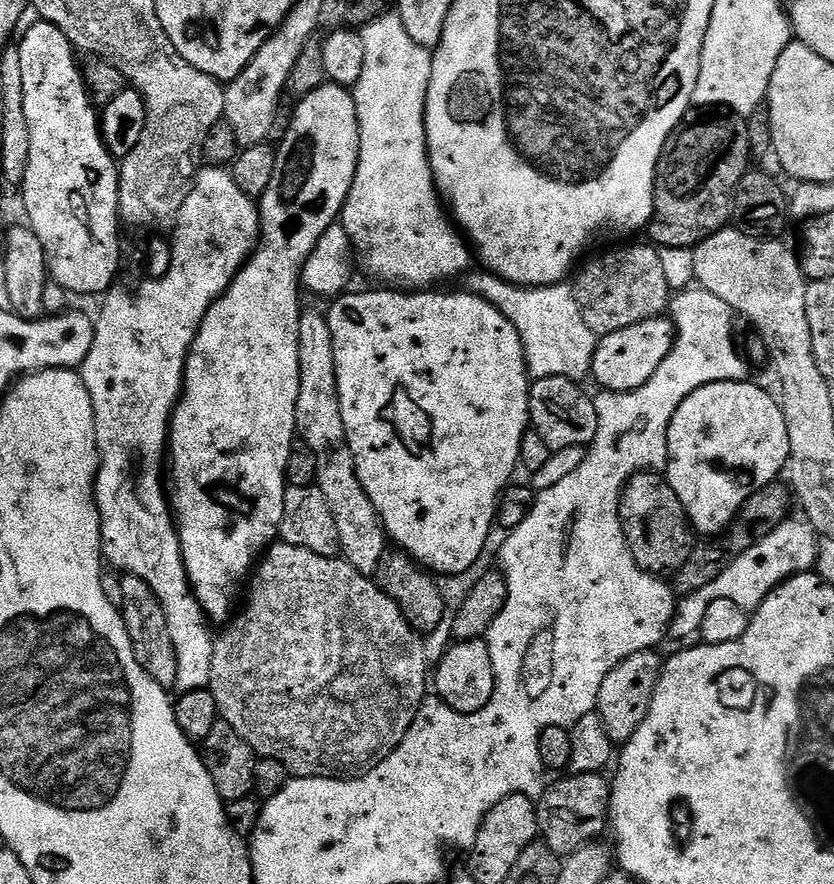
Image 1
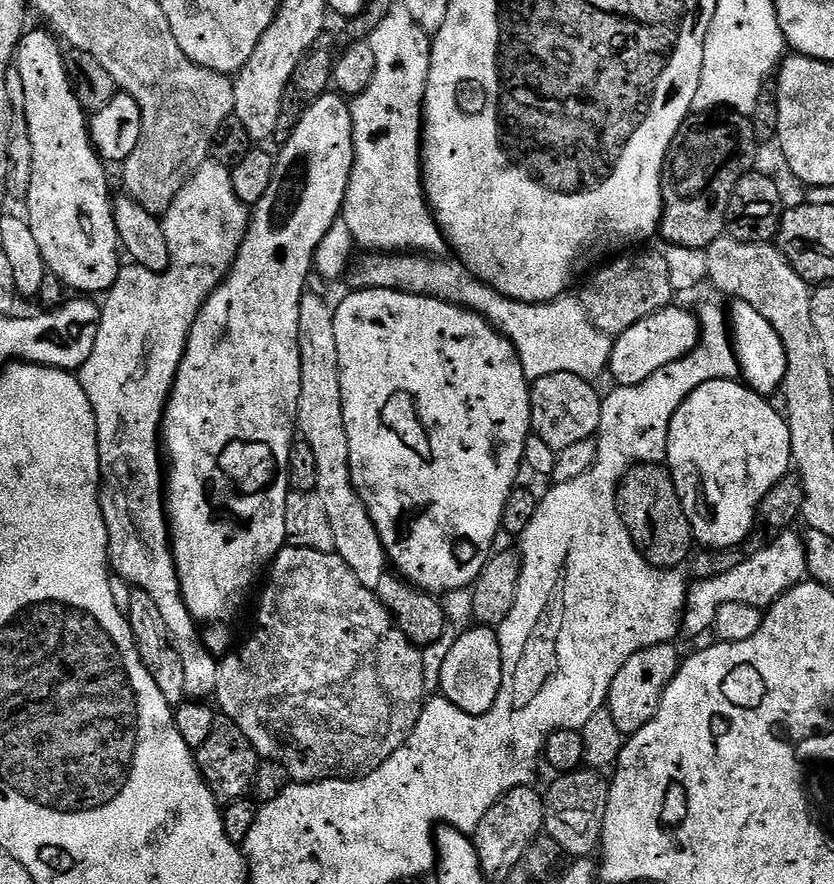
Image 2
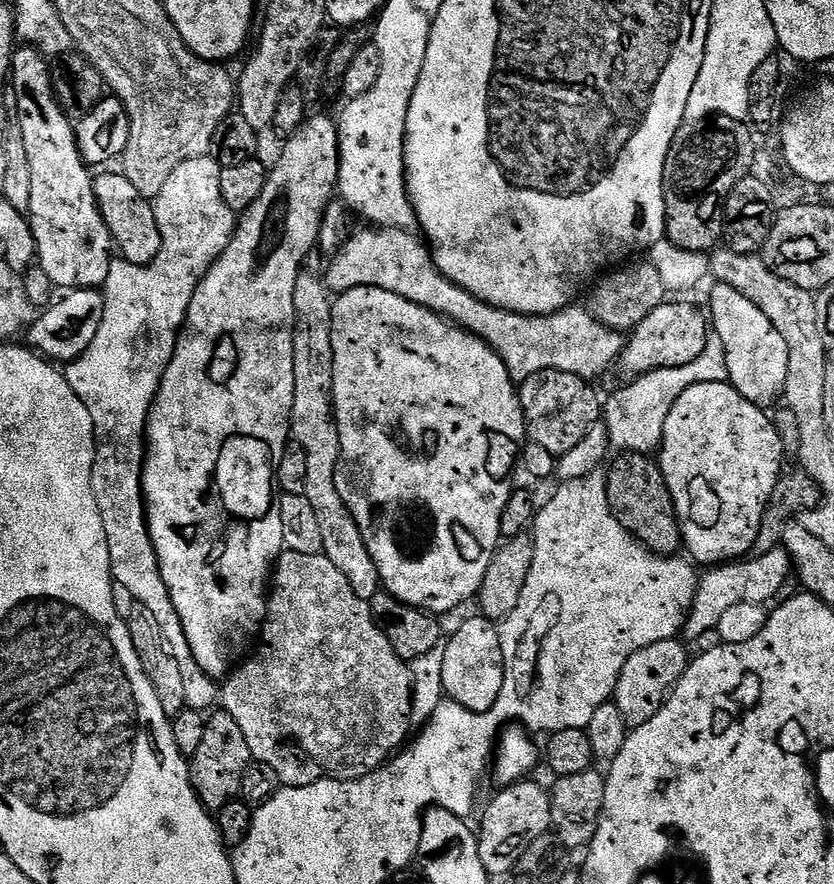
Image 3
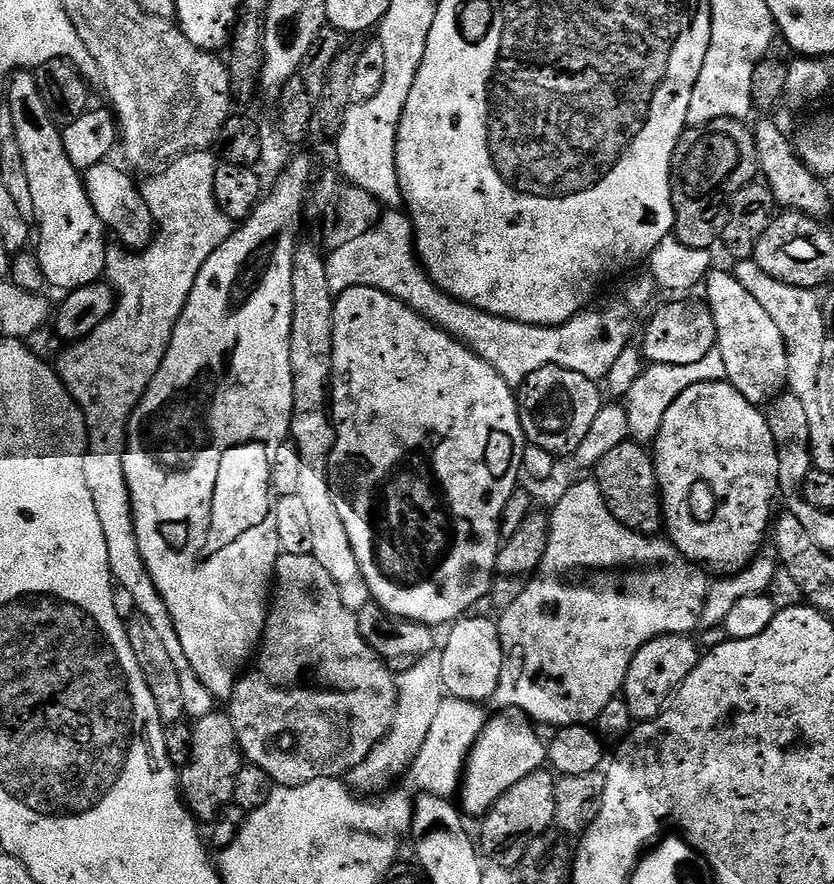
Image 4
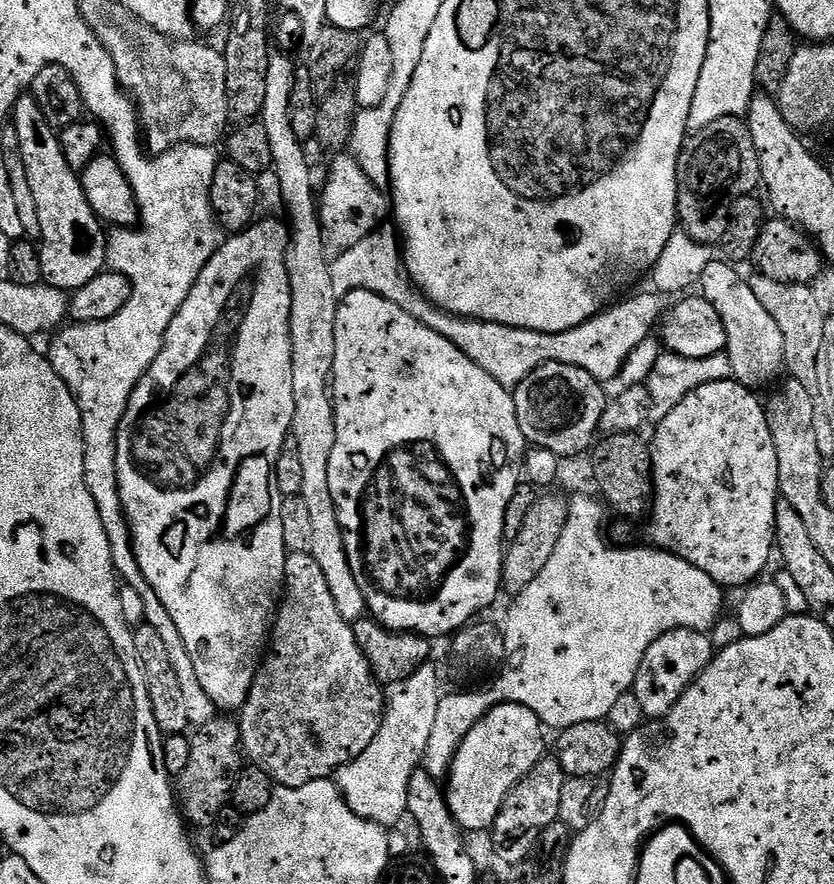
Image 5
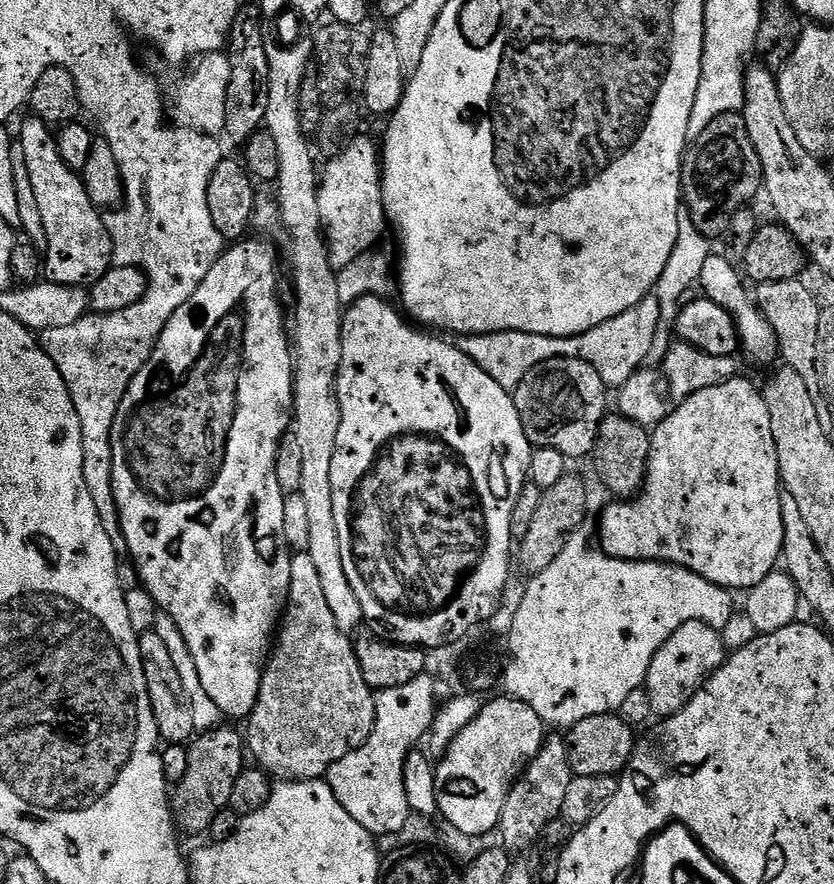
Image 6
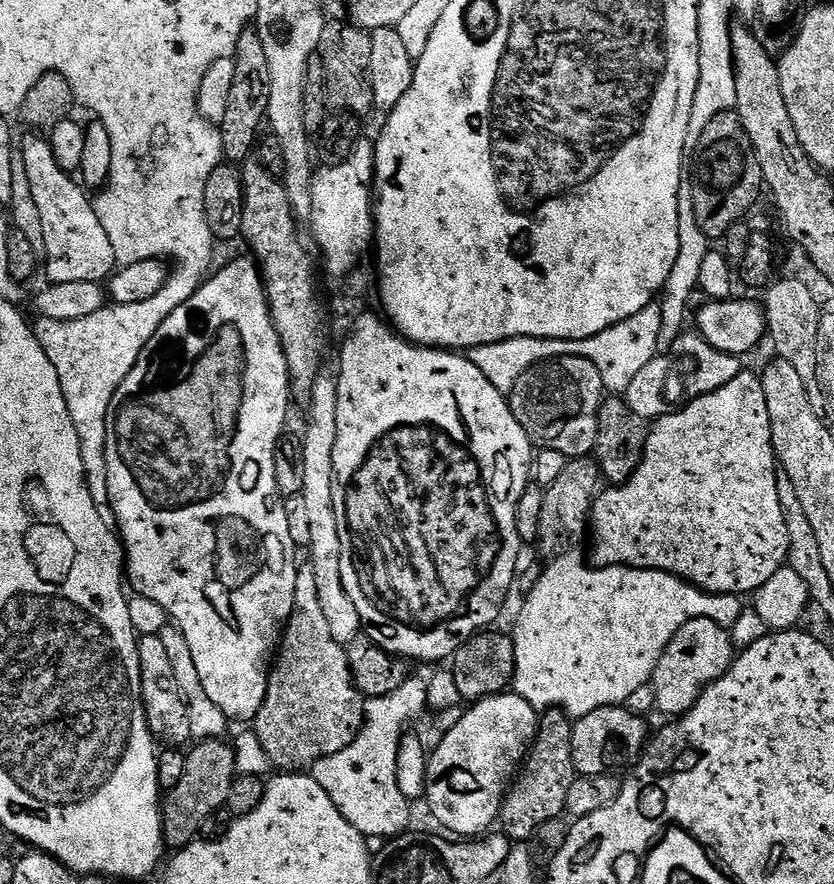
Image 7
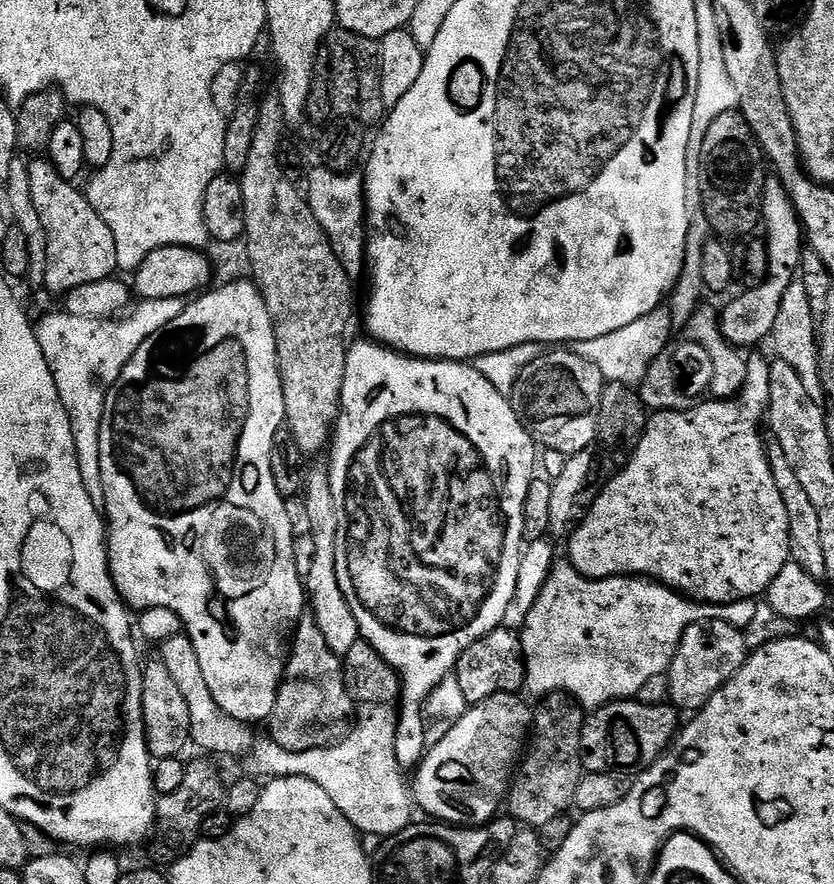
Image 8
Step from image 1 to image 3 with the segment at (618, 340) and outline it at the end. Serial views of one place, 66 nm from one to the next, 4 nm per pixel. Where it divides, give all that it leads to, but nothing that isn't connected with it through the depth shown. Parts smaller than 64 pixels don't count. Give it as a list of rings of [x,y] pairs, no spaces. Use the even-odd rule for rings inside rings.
[[[665,302],[654,310],[654,314],[646,314],[637,328],[632,329],[624,345],[624,351],[618,357],[618,368],[635,378],[645,372],[653,372],[659,368],[677,368],[686,366],[706,350],[706,342],[710,335],[710,320],[692,304],[671,304]]]

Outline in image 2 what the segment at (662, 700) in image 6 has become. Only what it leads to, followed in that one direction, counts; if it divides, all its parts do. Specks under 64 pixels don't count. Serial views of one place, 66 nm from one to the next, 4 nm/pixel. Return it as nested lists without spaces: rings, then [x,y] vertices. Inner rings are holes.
[[[669,642],[636,652],[624,663],[622,670],[614,674],[614,680],[610,682],[608,690],[606,710],[612,715],[614,726],[623,732],[625,737],[642,730],[642,726],[646,726],[646,722],[650,722],[650,718],[656,712],[661,693],[682,663],[682,656],[676,653],[676,646],[675,643]]]

